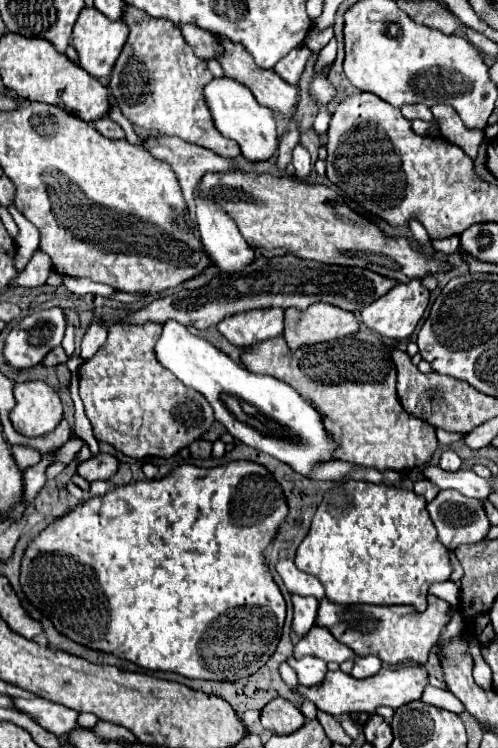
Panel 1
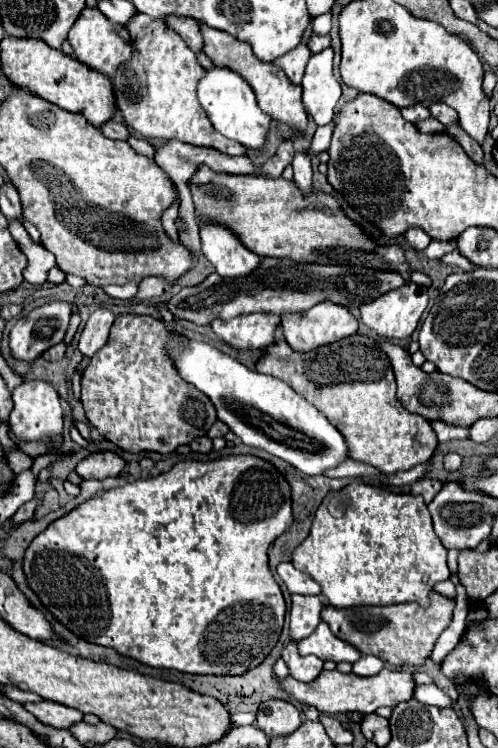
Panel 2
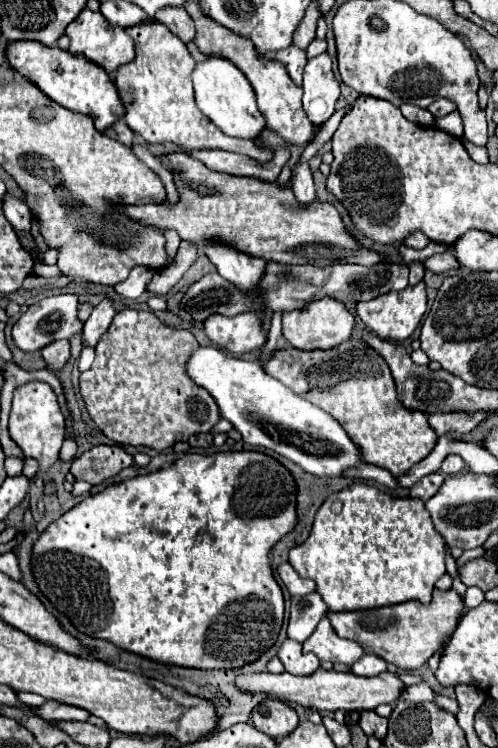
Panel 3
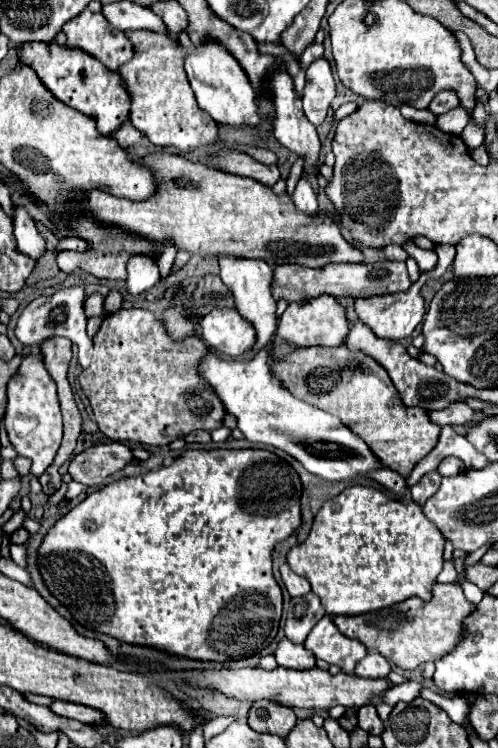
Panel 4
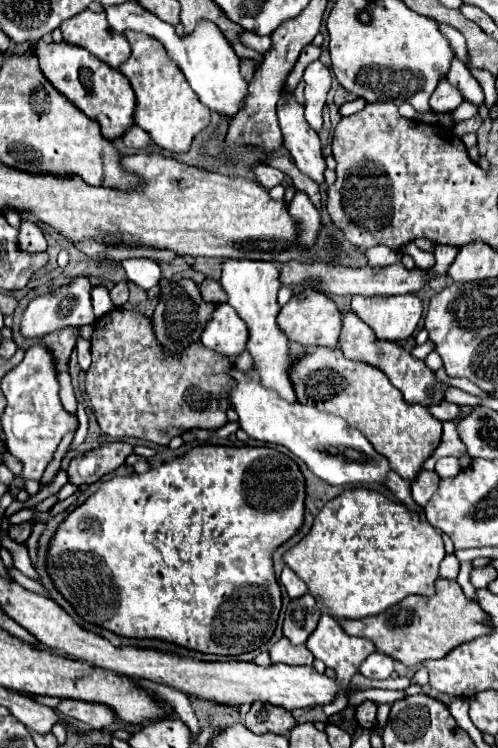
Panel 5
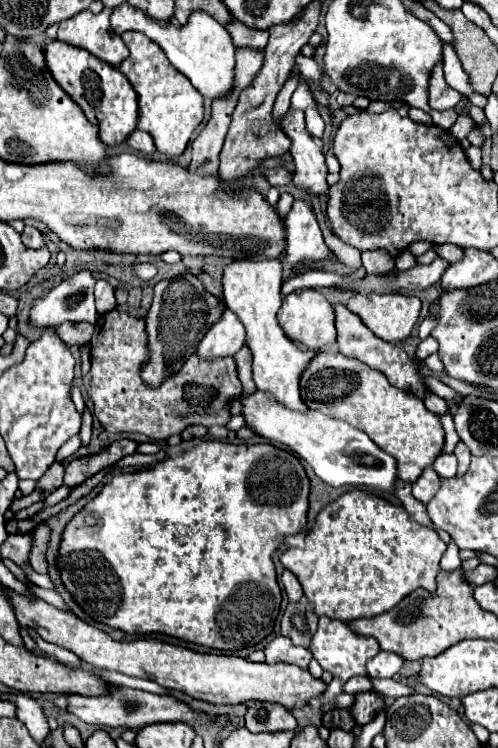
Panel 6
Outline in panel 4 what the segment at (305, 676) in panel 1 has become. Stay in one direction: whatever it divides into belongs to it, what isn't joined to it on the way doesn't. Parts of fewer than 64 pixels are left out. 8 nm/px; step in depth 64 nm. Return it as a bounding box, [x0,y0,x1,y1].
[274,638,316,670]

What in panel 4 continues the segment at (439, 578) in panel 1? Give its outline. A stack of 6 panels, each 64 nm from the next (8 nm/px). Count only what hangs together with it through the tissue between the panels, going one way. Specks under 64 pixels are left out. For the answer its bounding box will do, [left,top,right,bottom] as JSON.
[288,486,444,616]

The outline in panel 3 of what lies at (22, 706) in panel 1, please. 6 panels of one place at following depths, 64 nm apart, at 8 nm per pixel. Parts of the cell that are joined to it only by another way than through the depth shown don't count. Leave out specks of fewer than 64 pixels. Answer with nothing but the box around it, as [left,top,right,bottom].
[36,700,90,722]

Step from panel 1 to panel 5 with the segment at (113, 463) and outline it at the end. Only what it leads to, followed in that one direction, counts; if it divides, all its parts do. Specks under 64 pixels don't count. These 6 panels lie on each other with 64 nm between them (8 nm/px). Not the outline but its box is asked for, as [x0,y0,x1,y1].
[68,442,132,486]

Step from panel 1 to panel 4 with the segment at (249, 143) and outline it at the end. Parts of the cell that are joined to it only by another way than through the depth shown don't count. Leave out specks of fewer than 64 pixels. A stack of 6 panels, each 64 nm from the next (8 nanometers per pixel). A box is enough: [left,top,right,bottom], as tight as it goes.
[186,44,262,128]

